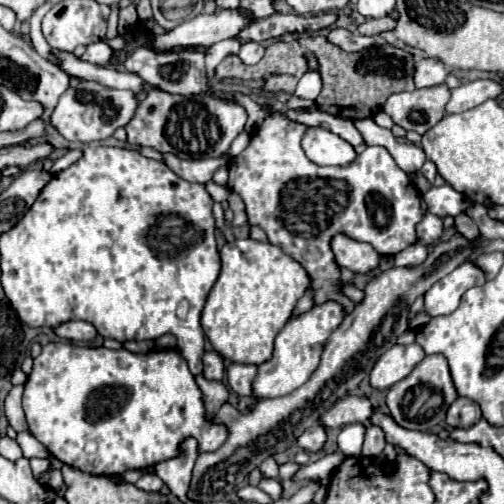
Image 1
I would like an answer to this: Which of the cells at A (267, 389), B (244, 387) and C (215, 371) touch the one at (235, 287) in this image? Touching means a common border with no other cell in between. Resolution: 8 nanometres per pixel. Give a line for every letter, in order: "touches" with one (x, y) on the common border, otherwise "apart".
A: touches (273, 343)
B: touches (242, 363)
C: touches (220, 355)

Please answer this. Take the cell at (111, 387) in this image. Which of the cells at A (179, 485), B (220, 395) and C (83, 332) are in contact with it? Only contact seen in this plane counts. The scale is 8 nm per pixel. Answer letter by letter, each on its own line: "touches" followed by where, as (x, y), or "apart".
A: touches (179, 449)
B: touches (202, 400)
C: touches (76, 342)

